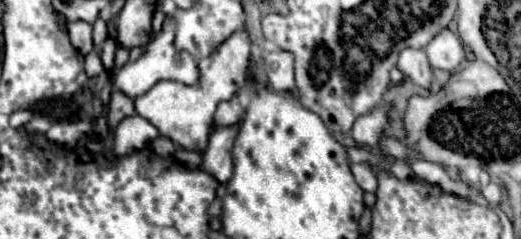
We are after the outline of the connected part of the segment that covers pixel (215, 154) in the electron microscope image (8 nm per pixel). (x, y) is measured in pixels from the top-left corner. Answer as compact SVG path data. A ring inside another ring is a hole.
M237 125L213 129L209 135L207 149L203 151L201 167L209 175L213 175L219 183L227 183L233 175L233 157L231 157L233 135L237 135Z

